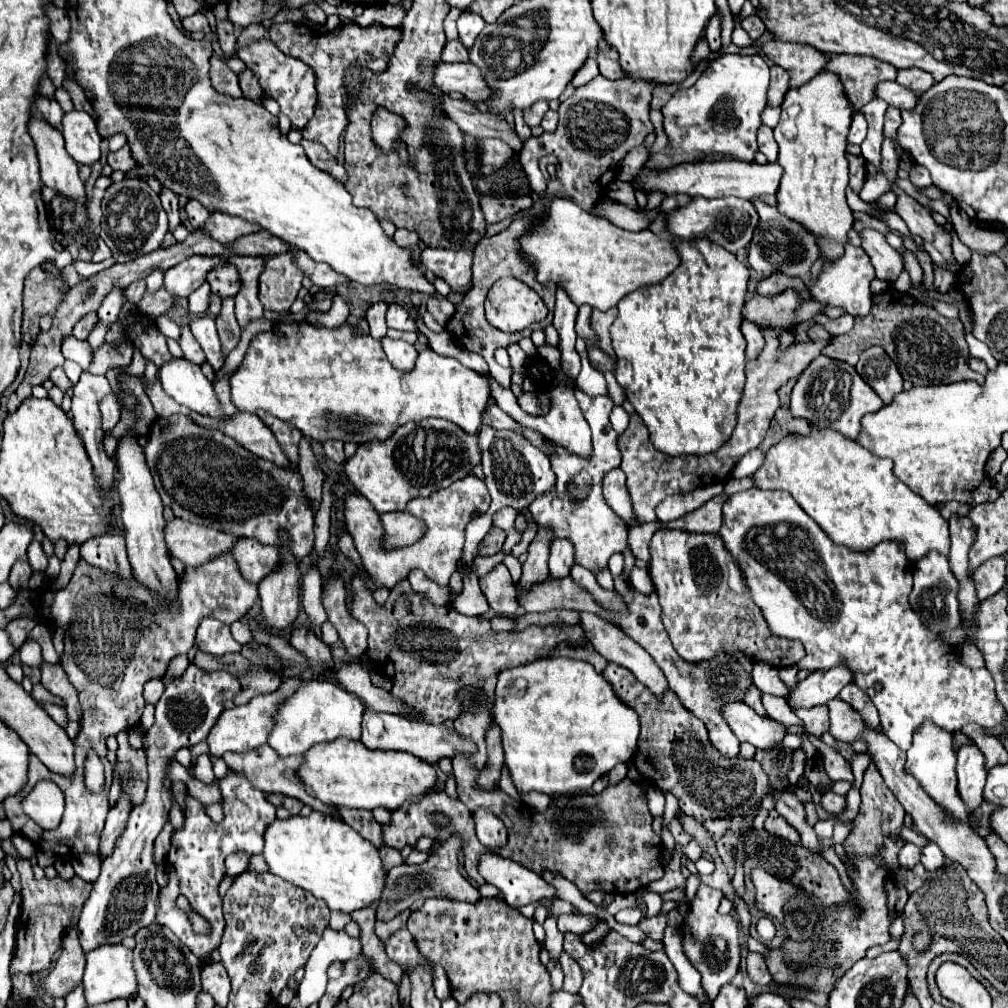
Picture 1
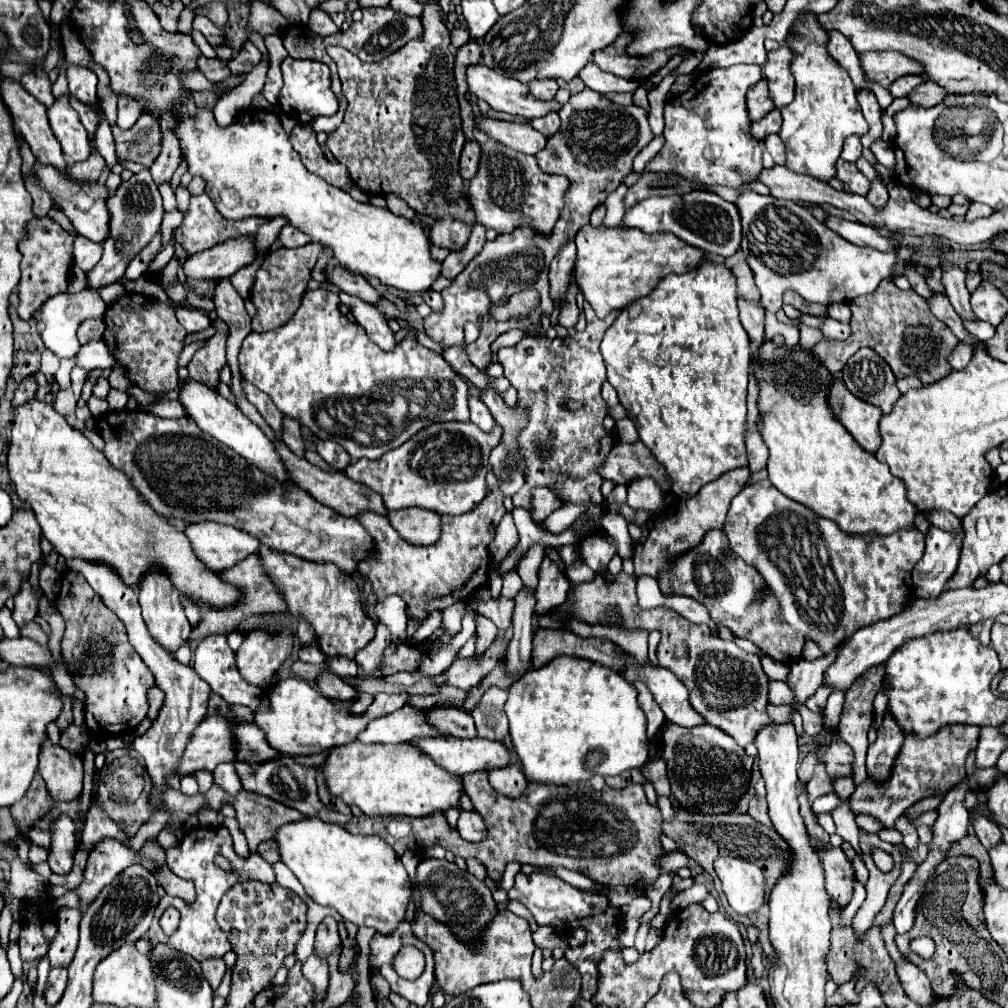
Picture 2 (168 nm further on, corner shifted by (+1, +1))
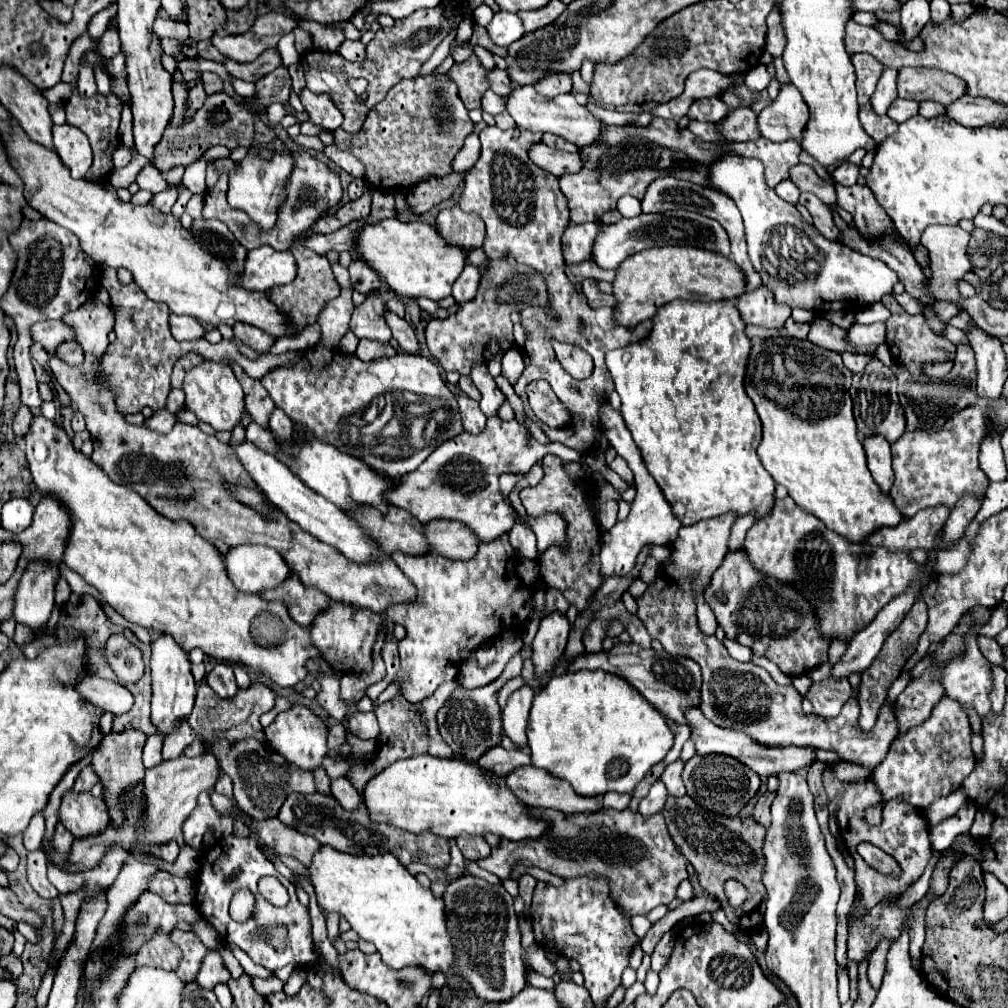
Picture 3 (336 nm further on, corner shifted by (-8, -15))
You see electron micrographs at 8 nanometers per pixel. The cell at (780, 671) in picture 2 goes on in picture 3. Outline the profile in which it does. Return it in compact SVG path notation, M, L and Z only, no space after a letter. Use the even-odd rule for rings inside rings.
M826 678L822 682L814 682L806 698L812 702L814 712L824 718L834 718L840 714L844 702L852 696L852 688L848 684L848 678L844 680L832 680Z

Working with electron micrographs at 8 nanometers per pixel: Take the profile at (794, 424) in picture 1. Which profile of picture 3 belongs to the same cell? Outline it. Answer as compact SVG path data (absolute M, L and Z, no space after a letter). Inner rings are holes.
M884 296L884 306L890 308L892 316L886 322L886 344L894 356L894 360L902 366L906 366L912 374L922 374L920 364L922 362L946 362L946 360L954 360L956 356L956 346L950 340L944 340L942 336L936 336L928 324L924 322L924 316L912 316L908 314L892 296Z

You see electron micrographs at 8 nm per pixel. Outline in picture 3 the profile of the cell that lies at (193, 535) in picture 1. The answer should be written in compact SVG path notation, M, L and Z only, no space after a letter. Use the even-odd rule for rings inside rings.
M236 546L224 556L224 562L234 586L250 594L272 590L290 576L286 560L268 546Z

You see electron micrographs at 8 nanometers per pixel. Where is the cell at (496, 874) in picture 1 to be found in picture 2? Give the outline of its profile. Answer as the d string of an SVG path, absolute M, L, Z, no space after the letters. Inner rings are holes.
M519 872L515 876L513 890L509 890L509 900L519 900L521 904L525 904L539 926L553 926L561 932L569 932L569 930L575 930L579 926L587 928L589 934L587 934L585 943L576 948L566 949L564 957L581 974L581 980L583 980L581 996L591 1000L591 996L595 994L597 976L599 976L597 962L601 960L601 956L607 948L619 948L619 928L623 922L619 908L615 908L605 894L577 890L571 884L563 882L561 878L549 876L545 872L531 872L531 874Z

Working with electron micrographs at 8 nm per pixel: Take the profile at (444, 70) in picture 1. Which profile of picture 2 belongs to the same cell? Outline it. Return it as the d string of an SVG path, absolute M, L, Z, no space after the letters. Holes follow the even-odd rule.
M483 64L467 66L467 86L475 98L485 100L493 110L519 114L529 120L545 116L551 110L557 112L561 108L555 100L551 102L535 100L533 96L529 96L529 88L525 84L501 76L495 70L485 68Z

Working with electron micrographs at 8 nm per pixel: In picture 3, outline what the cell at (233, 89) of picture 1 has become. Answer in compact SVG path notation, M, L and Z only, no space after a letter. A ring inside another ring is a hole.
M210 72L202 74L202 82L204 82L204 90L206 90L208 96L216 94L216 92L222 92L222 80L216 74L210 74Z

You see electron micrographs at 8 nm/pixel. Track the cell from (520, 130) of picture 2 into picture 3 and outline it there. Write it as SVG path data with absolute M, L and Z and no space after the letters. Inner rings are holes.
M534 144L530 148L530 156L532 162L536 162L542 170L552 172L554 176L564 176L564 174L576 174L580 172L584 160L580 152L564 152L564 150L556 150L556 148L548 148L546 144Z

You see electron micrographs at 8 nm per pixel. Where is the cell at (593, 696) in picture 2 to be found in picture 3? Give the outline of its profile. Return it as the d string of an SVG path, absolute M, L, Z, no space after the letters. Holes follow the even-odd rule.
M578 670L554 676L546 688L534 696L530 722L528 722L528 746L532 750L532 764L544 768L556 778L562 778L574 786L580 796L604 796L606 792L630 792L648 774L648 770L662 762L674 746L674 732L666 718L652 706L636 688L624 678L608 674L604 670Z

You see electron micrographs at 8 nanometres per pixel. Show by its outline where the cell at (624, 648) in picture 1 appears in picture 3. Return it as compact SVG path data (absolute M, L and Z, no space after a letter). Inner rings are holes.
M690 708L688 714L686 714L686 720L692 726L692 740L694 740L696 752L700 756L706 756L706 754L732 756L732 758L740 760L744 766L748 766L750 770L754 770L758 776L772 776L772 774L780 774L780 772L798 772L800 768L812 764L816 760L816 748L814 746L802 746L802 748L800 746L768 748L768 746L756 744L756 740L752 740L744 732L726 730L726 728L720 728L720 726L712 724L710 720L704 718L704 714L698 708Z

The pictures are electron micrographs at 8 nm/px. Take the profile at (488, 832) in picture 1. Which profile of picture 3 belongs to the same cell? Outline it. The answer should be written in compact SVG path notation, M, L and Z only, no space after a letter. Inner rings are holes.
M458 836L456 844L462 856L468 860L480 860L490 854L490 846L482 836Z

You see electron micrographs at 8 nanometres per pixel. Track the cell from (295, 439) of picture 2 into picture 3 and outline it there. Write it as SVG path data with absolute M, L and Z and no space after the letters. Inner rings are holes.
M274 408L272 412L272 418L270 418L270 430L280 436L282 440L290 440L292 438L292 422L290 418L280 410L280 408Z

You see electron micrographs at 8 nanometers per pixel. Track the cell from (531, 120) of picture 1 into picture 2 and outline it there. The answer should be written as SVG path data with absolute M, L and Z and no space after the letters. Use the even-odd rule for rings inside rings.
M533 80L529 84L531 96L535 96L539 100L553 100L557 90L559 90L559 86L557 86L555 80Z

